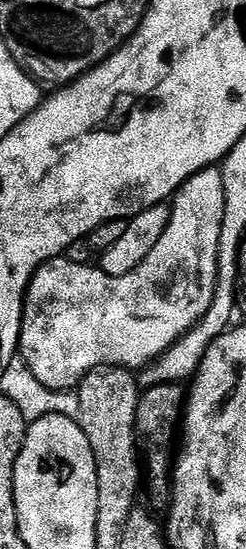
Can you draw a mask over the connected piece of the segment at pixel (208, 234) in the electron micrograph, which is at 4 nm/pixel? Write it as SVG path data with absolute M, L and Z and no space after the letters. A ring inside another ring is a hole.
M222 169L198 170L192 178L187 179L184 186L175 191L170 207L171 219L169 228L165 228L165 236L161 236L161 240L157 240L157 248L153 248L153 252L149 252L149 256L145 256L145 260L141 260L141 264L133 272L129 272L125 276L109 276L98 265L86 266L83 262L70 262L70 257L60 256L54 258L52 262L46 262L40 266L35 271L35 275L31 277L27 294L23 298L23 323L19 337L19 354L22 365L28 366L32 370L33 376L51 391L74 391L86 374L100 370L102 366L121 366L132 372L142 370L144 366L151 365L156 358L161 357L174 342L184 338L202 320L205 312L209 312L209 304L213 304L213 296L219 283L219 241L221 240L221 224L225 220L225 184L223 183Z

